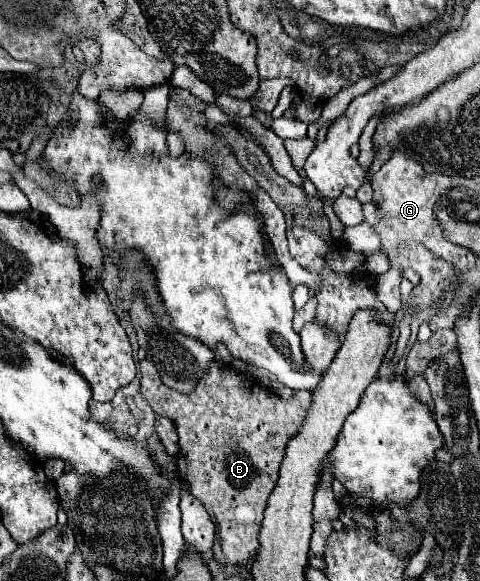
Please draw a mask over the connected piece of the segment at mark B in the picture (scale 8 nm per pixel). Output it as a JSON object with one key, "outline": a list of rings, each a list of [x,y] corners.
{"outline":[[[147,359],[141,363],[141,395],[149,401],[153,411],[157,415],[169,417],[179,433],[179,453],[177,453],[177,469],[183,481],[187,481],[189,491],[205,505],[207,513],[213,515],[217,537],[221,541],[223,555],[227,563],[243,565],[243,561],[253,563],[259,551],[259,529],[263,521],[263,511],[267,507],[267,499],[271,491],[277,485],[279,479],[279,467],[285,455],[285,447],[291,441],[295,433],[299,433],[299,427],[305,421],[307,409],[311,407],[311,393],[309,391],[295,391],[291,399],[281,399],[273,391],[265,389],[257,383],[255,377],[249,377],[245,373],[239,373],[233,365],[213,361],[209,365],[209,373],[197,381],[193,393],[183,395],[175,389],[169,389],[155,365]]]}

